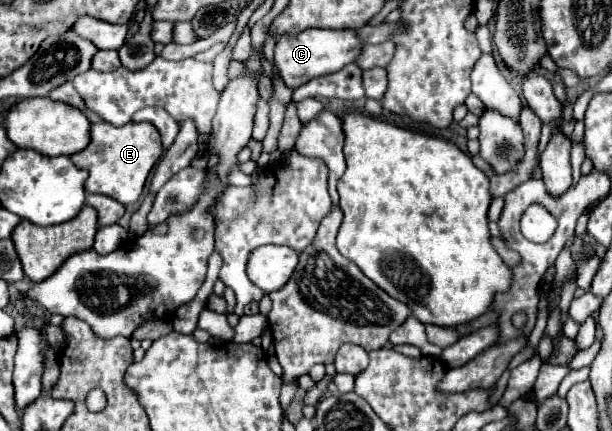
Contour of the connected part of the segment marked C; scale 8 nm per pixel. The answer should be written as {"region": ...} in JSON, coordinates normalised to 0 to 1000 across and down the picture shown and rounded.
{"region":[[[505,65],[505,70],[495,70],[492,79],[462,79],[459,88],[453,88],[446,144],[459,181],[466,186],[466,195],[475,204],[485,204],[515,176],[541,172],[547,162],[557,162],[564,148],[580,144],[590,121],[590,107],[593,97],[580,84],[577,70]]]}

